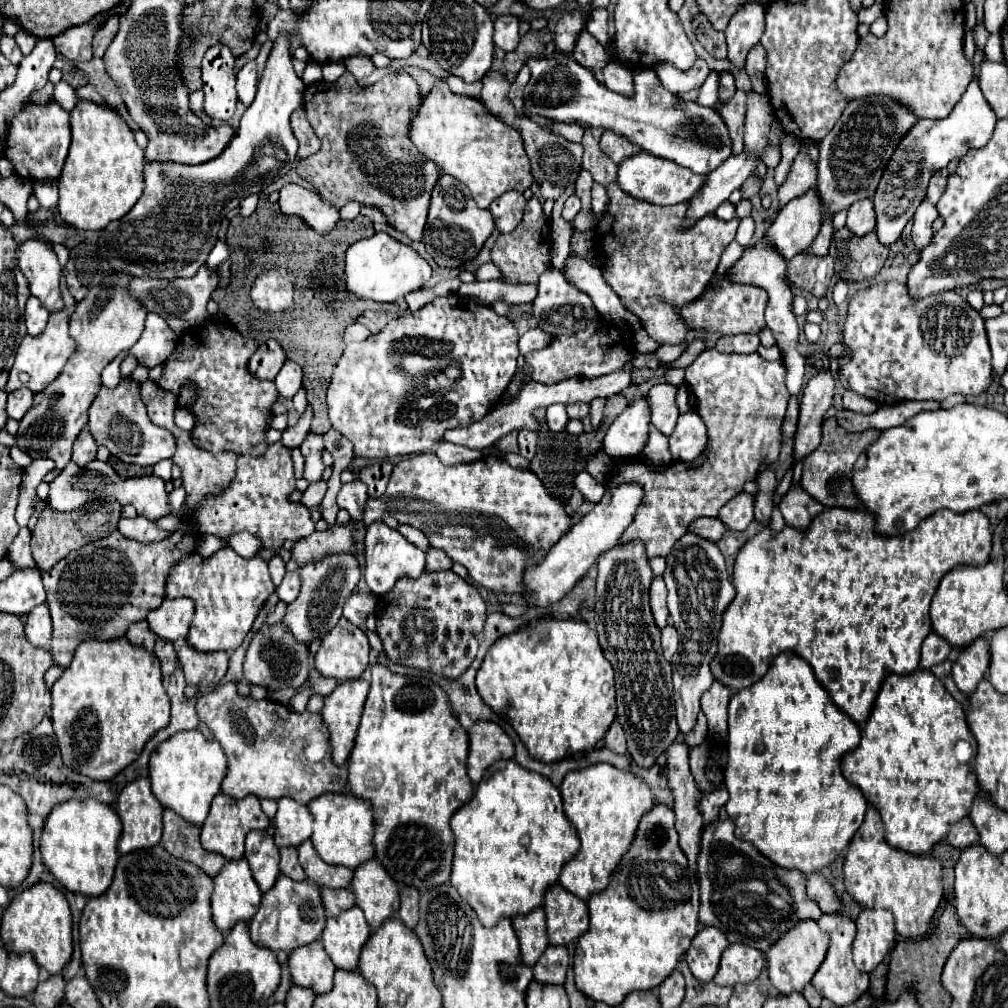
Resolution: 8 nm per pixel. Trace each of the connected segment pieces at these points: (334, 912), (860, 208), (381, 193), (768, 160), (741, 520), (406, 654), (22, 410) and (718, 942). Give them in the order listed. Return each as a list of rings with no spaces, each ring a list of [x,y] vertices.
[[[320,887],[320,891],[322,891],[322,901],[328,917],[338,917],[338,913],[354,907],[354,893],[350,893],[350,889]]]
[[[870,199],[856,201],[856,203],[848,209],[846,227],[848,227],[854,235],[866,235],[866,233],[874,231],[874,227],[876,227],[876,213],[874,213],[874,205],[872,205]]]
[[[396,75],[390,81],[376,81],[368,85],[366,91],[338,91],[338,83],[310,85],[304,93],[304,109],[310,125],[316,129],[316,135],[322,141],[322,149],[306,159],[298,159],[298,175],[312,183],[318,195],[338,209],[348,201],[378,207],[394,229],[406,233],[412,241],[420,241],[428,215],[430,195],[436,181],[440,179],[438,165],[418,153],[416,145],[410,141],[410,121],[420,103],[420,87],[410,75]]]
[[[768,140],[767,147],[763,152],[763,161],[768,168],[775,168],[780,163],[781,148],[780,146],[774,146],[770,140]]]
[[[740,493],[720,509],[720,521],[730,531],[744,531],[754,519],[754,499],[748,493]]]
[[[424,571],[418,579],[400,579],[390,593],[380,597],[376,611],[376,633],[380,635],[384,643],[384,653],[388,655],[390,661],[454,679],[462,675],[474,661],[486,615],[488,605],[472,583],[464,581],[452,571],[438,571],[438,573]]]
[[[26,387],[8,393],[8,417],[20,421],[32,405],[32,397],[34,397],[34,393],[30,393],[30,389],[26,389]]]
[[[700,927],[692,939],[692,947],[686,951],[686,963],[692,975],[700,981],[712,981],[728,945],[730,943],[720,929]]]

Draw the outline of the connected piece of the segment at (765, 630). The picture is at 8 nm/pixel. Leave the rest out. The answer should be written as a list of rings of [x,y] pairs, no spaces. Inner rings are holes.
[[[840,507],[838,509],[826,509],[822,515],[818,515],[812,521],[812,525],[808,527],[806,533],[800,533],[794,527],[784,527],[780,533],[776,533],[772,529],[762,529],[762,533],[758,533],[754,539],[746,541],[746,545],[740,549],[740,553],[736,557],[734,577],[732,577],[732,583],[736,587],[736,597],[728,605],[728,609],[724,613],[724,619],[722,619],[722,629],[720,629],[720,635],[718,635],[718,655],[712,661],[712,673],[724,685],[728,685],[732,689],[744,689],[744,687],[750,687],[752,683],[756,683],[768,671],[768,667],[776,659],[776,655],[780,655],[784,651],[794,651],[812,665],[812,669],[816,673],[816,679],[830,693],[836,707],[842,709],[852,721],[864,723],[866,717],[870,715],[870,709],[874,705],[874,697],[878,695],[878,689],[880,689],[882,681],[890,673],[914,673],[918,669],[920,645],[926,639],[926,635],[932,631],[930,615],[928,615],[930,601],[932,601],[934,591],[938,589],[942,577],[948,571],[952,571],[956,565],[964,565],[964,563],[966,565],[984,565],[990,559],[990,551],[992,551],[990,521],[980,509],[974,509],[970,513],[954,513],[954,511],[942,509],[942,511],[922,519],[920,525],[916,529],[912,529],[910,533],[904,533],[904,535],[898,535],[898,537],[880,537],[880,535],[876,535],[874,533],[874,517],[868,511],[840,509]]]

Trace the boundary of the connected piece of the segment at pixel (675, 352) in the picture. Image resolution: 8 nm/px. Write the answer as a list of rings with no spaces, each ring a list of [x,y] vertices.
[[[684,341],[678,343],[678,345],[662,345],[656,355],[658,355],[660,361],[666,361],[666,363],[670,361],[670,363],[672,363],[672,361],[676,361],[676,359],[680,357],[680,353],[686,351],[686,347],[688,347],[688,345],[686,345]]]

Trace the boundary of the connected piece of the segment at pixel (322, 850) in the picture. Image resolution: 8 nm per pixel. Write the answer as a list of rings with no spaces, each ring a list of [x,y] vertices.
[[[324,793],[322,797],[310,801],[308,809],[314,817],[312,843],[322,861],[326,861],[328,865],[344,865],[356,869],[358,865],[362,865],[362,861],[370,861],[374,857],[374,815],[366,801],[354,795]]]

